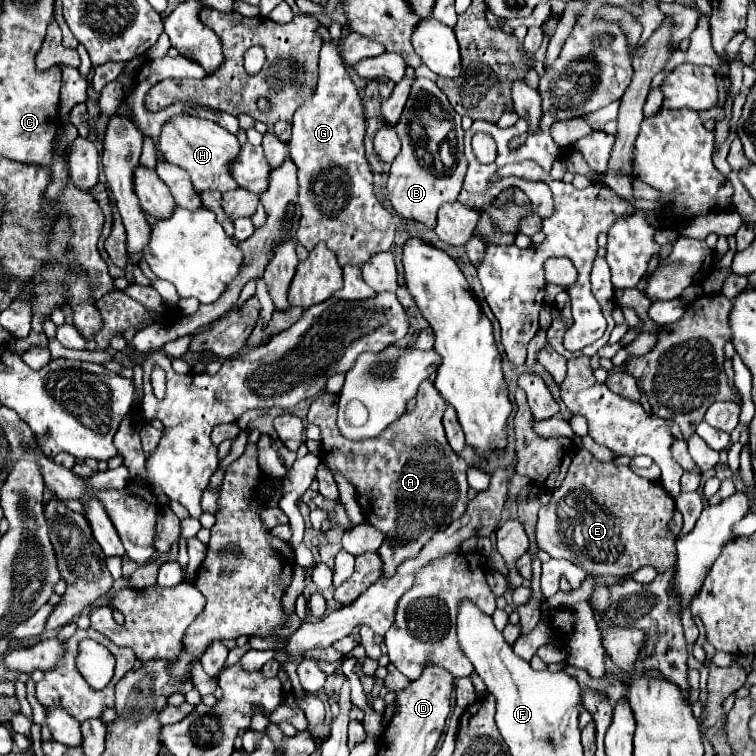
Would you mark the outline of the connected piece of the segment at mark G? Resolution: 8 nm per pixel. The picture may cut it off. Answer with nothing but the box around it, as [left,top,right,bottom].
[289,39,395,265]

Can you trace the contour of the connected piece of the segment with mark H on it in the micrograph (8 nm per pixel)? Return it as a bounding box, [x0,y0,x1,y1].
[159,115,241,191]

